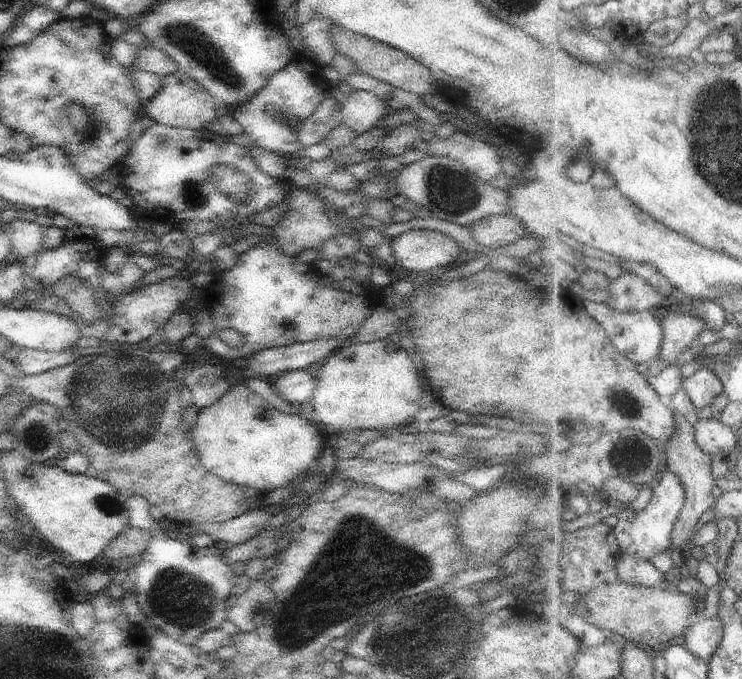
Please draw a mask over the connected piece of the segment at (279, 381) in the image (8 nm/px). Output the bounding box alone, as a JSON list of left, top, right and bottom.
[271,369,317,404]

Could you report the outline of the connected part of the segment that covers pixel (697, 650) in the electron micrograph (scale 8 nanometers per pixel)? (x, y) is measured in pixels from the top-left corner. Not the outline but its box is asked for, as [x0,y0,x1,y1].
[682,614,725,662]

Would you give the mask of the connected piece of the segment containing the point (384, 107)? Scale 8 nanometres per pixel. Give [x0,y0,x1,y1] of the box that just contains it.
[341,89,389,135]

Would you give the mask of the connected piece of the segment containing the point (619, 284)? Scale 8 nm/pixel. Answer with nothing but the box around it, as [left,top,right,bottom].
[605,271,670,313]

